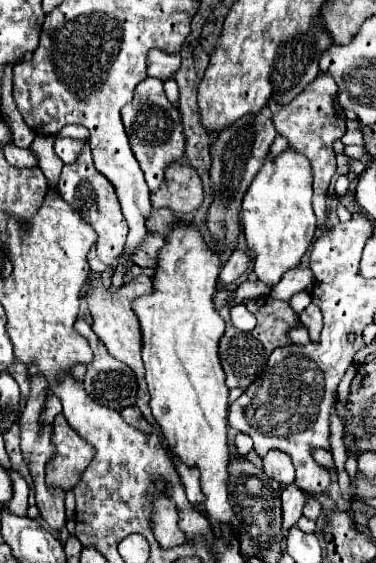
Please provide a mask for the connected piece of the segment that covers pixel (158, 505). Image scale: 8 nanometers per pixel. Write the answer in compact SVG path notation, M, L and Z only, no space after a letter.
M166 497L154 499L152 529L162 547L174 547L184 541L184 533L178 529L176 505L170 499L166 499Z

